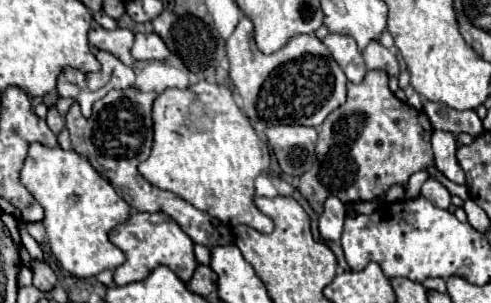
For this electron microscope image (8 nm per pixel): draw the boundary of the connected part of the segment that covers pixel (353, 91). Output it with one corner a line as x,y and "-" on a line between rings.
368,71
362,83
358,85
348,83
348,101
342,107
334,109
320,125
318,143
316,143
316,167
300,177
298,191
310,203
310,207
320,215
322,205
330,195
338,197
342,203
374,201
396,183
408,185
410,175
424,169
430,173
432,179
438,179
450,191
450,195
458,195
460,199
466,201
470,197
468,189
464,185
452,183
434,167
434,155
430,147
432,131
434,127
424,111
418,111
408,103
402,103
400,99
396,99
396,95
388,89
388,75
384,71

